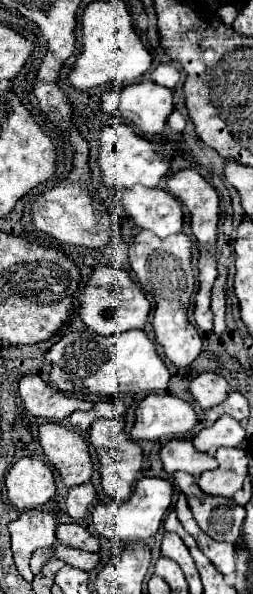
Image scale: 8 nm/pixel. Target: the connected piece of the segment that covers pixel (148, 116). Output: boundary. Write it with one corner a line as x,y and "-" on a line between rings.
149,79
129,85
125,87
121,93
117,91
105,91
101,97
101,111
109,113
109,115
121,115
125,121
129,121
139,133
147,133
147,135
157,135
165,129
165,123
169,119
169,115
175,111
175,103
173,103
173,91
167,87
161,87

